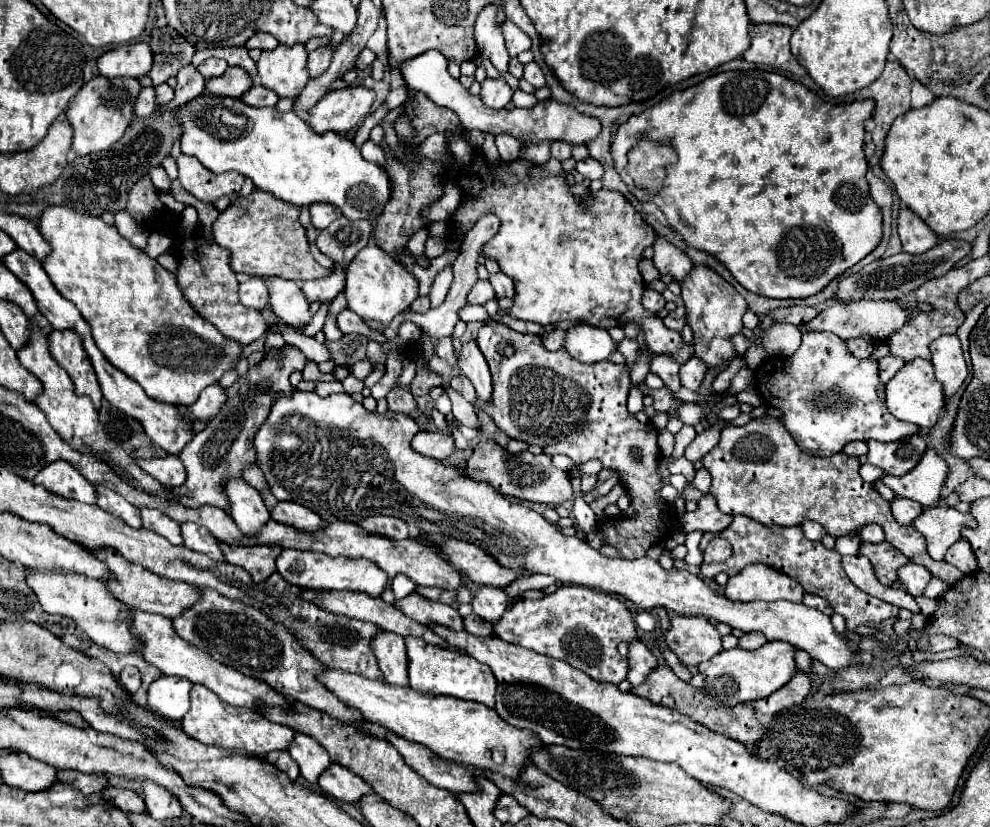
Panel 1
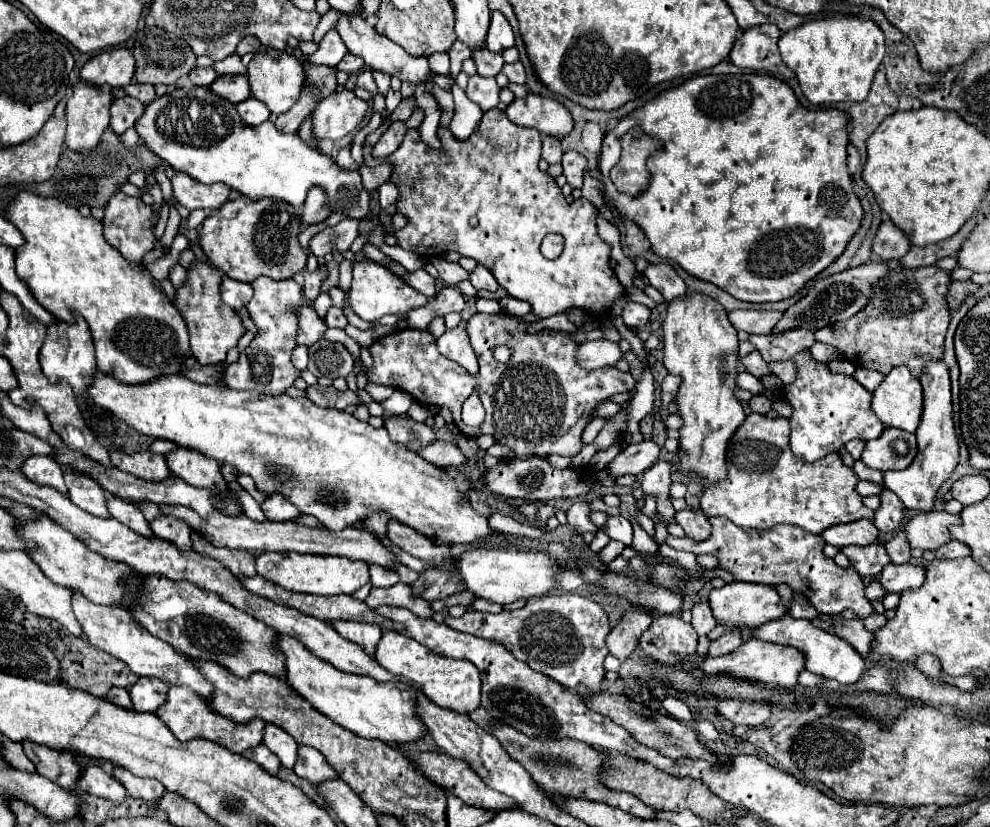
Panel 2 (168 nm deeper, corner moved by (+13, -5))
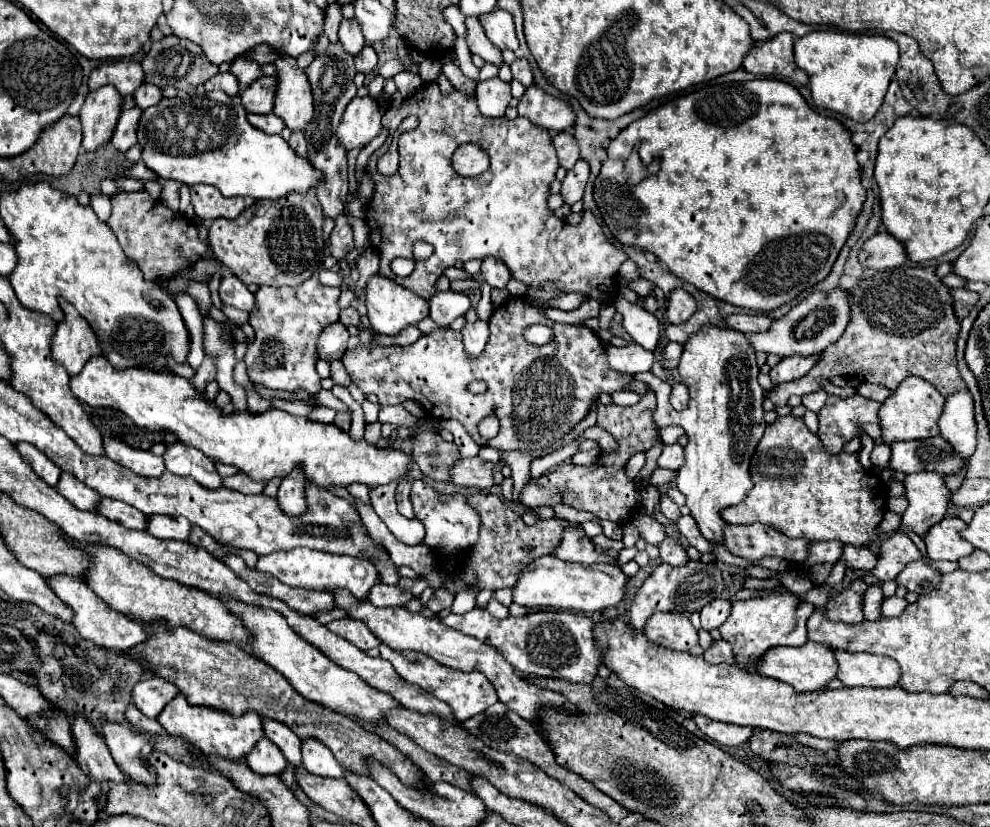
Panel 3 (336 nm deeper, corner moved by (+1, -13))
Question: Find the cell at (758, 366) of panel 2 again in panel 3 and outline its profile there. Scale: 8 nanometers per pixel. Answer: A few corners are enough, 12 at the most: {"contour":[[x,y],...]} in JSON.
{"contour":[[932,266],[852,288],[852,320],[774,406],[856,376],[966,388],[960,322]]}

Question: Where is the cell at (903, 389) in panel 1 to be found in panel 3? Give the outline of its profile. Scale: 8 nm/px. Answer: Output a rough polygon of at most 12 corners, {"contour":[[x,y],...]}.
{"contour":[[910,376],[882,404],[884,442],[938,436],[944,396]]}

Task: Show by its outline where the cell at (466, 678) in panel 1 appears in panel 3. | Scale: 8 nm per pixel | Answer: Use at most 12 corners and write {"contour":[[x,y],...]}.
{"contour":[[380,644],[406,682],[446,702],[456,720],[482,714],[498,696],[490,680],[440,666],[422,652]]}

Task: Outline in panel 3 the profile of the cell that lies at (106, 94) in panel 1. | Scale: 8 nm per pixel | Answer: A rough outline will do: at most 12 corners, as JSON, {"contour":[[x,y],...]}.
{"contour":[[114,86],[86,96],[78,114],[82,148],[112,138],[122,96]]}

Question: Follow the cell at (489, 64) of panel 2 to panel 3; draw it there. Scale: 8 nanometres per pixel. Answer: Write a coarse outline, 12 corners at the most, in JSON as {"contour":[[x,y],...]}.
{"contour":[[466,18],[470,52],[494,66],[502,52],[486,38],[480,20]]}

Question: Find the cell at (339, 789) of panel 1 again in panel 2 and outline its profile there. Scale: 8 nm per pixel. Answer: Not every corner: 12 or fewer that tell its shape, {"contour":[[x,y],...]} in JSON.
{"contour":[[298,746],[294,772],[314,786],[334,780],[334,768],[314,748]]}

